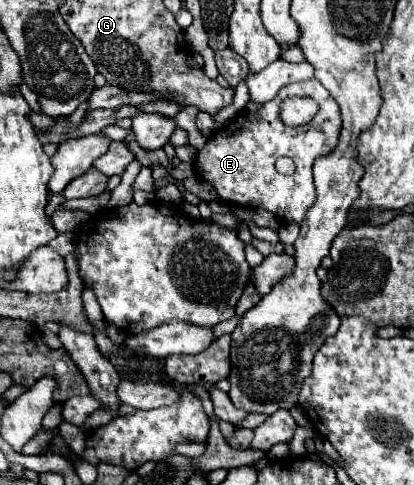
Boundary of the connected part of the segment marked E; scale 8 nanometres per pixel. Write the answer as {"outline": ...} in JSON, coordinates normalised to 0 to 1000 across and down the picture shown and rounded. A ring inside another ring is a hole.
{"outline":[[[768,163],[705,171],[681,179],[681,188],[671,188],[657,208],[638,212],[623,233],[585,229],[560,254],[512,278],[498,291],[493,307],[478,315],[469,344],[473,357],[522,390],[531,410],[599,431],[643,431],[686,456],[725,460],[734,439],[763,410],[763,390],[754,377],[754,336],[758,328],[792,320],[812,303],[821,287],[821,262],[826,245],[816,212],[797,200],[797,192]],[[715,196],[763,204],[773,229],[744,258],[691,262],[671,237],[676,212],[691,200]],[[671,324],[700,324],[715,336],[715,357],[700,365],[667,357],[662,332]]]}

